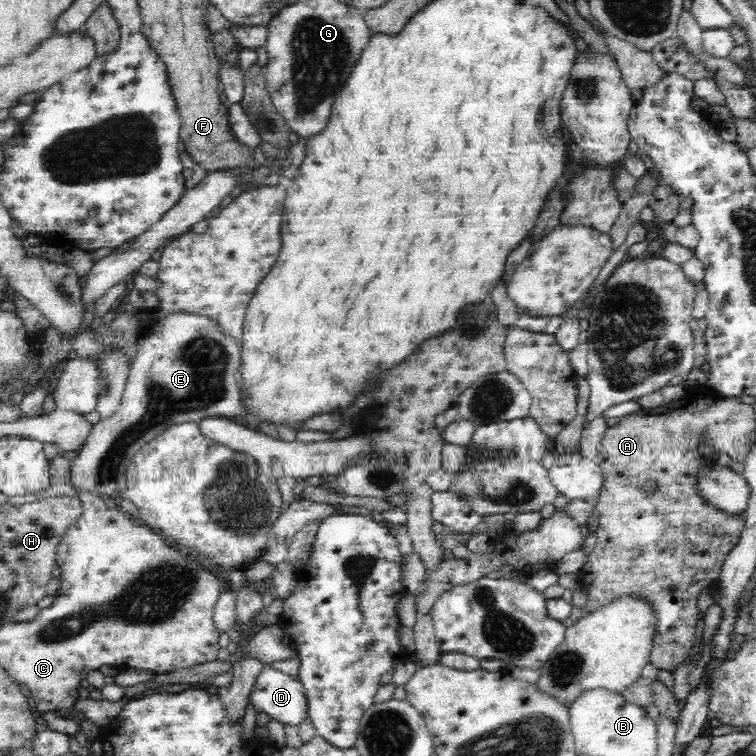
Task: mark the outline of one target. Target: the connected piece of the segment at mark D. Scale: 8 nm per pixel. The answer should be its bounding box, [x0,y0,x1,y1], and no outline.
[247,665,308,726]

